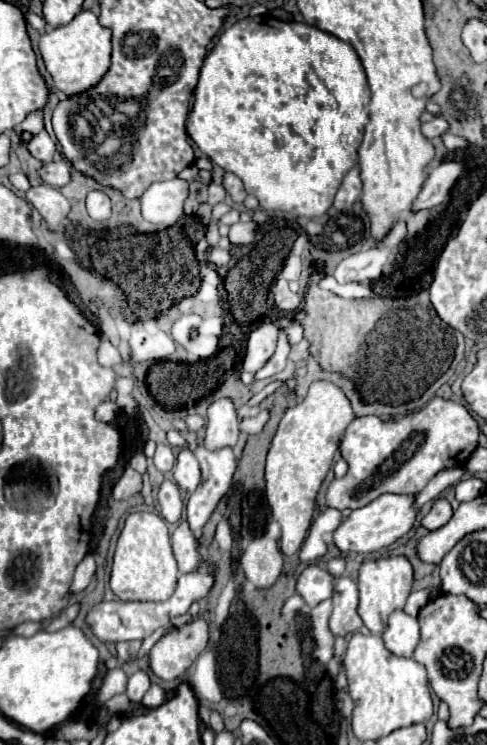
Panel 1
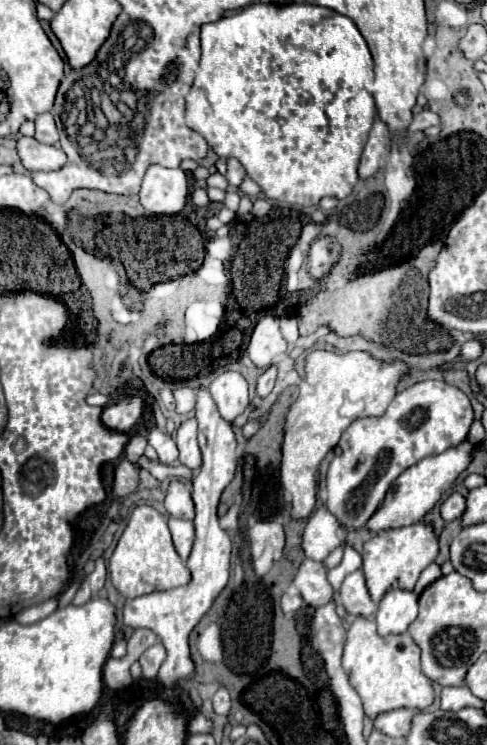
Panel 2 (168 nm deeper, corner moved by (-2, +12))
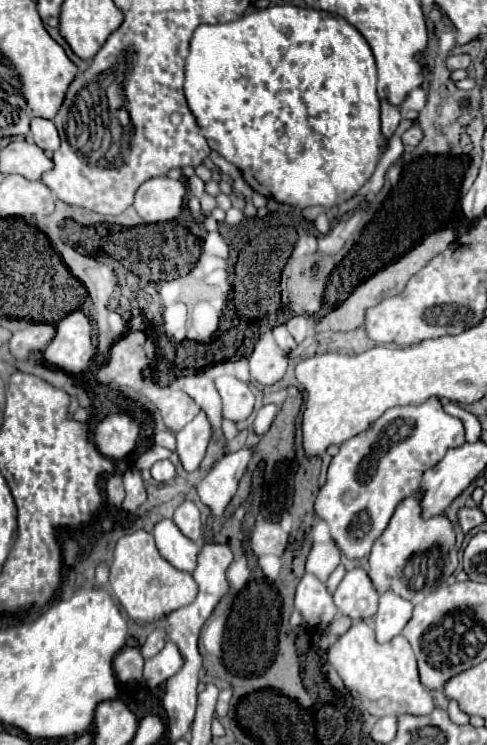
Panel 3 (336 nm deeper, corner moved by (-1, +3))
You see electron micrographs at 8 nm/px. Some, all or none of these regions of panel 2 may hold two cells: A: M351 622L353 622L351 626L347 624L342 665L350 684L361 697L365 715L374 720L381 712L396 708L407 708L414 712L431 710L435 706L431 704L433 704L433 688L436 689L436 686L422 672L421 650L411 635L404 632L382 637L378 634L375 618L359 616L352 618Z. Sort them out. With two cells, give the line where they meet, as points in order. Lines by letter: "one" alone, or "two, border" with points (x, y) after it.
A: one

